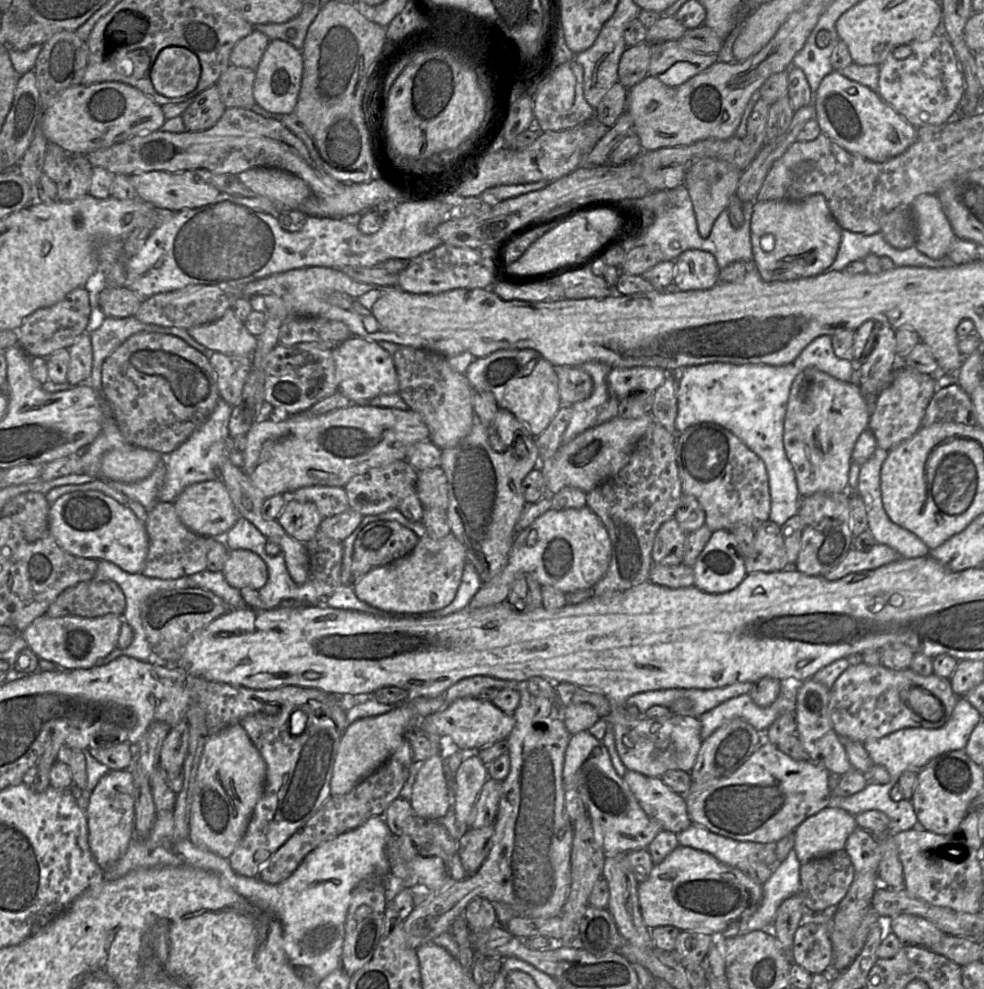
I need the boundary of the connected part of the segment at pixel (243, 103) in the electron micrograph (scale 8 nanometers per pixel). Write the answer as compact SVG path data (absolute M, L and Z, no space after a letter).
M229 65L216 82L226 108L244 108L253 111L255 70Z

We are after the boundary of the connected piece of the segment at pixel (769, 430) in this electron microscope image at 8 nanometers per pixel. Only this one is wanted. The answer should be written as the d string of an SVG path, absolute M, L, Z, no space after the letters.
M821 335L811 341L794 361L785 365L714 362L672 371L680 372L676 434L696 424L715 423L739 438L765 464L771 499L769 520L779 526L798 514L800 509L801 495L794 470L785 453L783 430L792 382L808 367L850 382L856 364L851 360L838 358L833 351L831 336Z

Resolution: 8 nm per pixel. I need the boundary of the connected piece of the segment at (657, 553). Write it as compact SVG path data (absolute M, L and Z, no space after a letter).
M673 517L658 529L652 546L653 564L676 566L683 563L687 533Z

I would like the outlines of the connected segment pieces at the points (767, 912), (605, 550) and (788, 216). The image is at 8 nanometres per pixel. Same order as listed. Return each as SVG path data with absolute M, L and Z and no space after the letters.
M794 849L786 859L772 868L772 874L763 885L761 902L751 917L739 920L738 935L752 931L770 929L781 903L800 893L800 865Z
M586 505L580 509L550 509L531 525L516 534L504 569L493 579L482 583L468 607L484 608L506 602L510 587L520 573L529 573L541 585L549 585L567 594L593 587L605 575L611 560L611 541L600 518Z
M821 194L801 201L755 201L751 218L752 263L766 282L816 276L834 262L841 234L842 229Z

